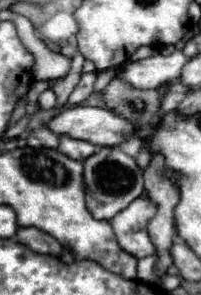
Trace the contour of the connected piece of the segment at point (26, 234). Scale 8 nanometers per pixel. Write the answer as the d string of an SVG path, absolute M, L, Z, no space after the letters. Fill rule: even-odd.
M20 227L16 233L16 241L34 253L44 253L44 255L54 255L54 257L60 257L62 253L62 245L52 235L36 227Z

